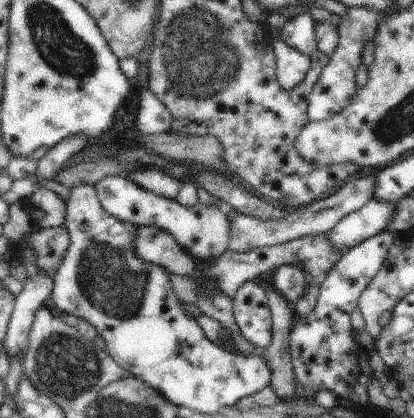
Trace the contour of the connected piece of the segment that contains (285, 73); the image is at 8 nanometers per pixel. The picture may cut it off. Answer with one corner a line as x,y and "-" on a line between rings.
280,37
272,42
276,57
276,76
284,90
292,90
305,79
310,68
310,58
289,47

